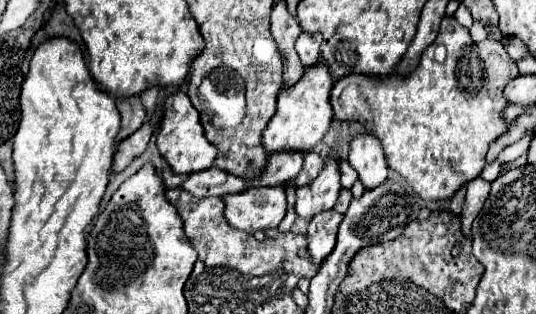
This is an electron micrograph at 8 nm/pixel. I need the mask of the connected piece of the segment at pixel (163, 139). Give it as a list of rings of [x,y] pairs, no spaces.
[[[177,91],[165,99],[163,105],[163,119],[159,123],[159,135],[157,135],[157,147],[159,153],[165,157],[165,161],[171,165],[175,173],[195,173],[213,167],[215,161],[215,147],[205,139],[203,127],[199,123],[199,113],[189,101],[187,93]]]

